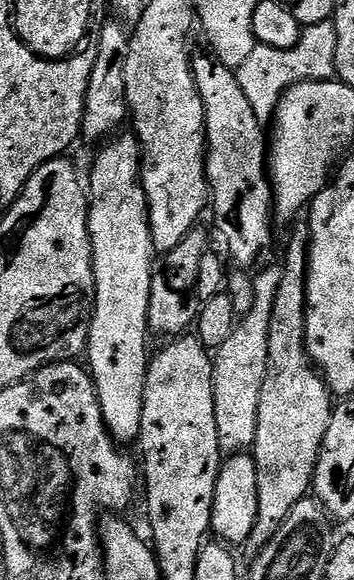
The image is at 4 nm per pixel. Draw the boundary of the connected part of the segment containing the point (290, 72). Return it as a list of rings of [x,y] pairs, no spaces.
[[[331,20],[320,24],[312,24],[309,34],[304,35],[297,46],[277,50],[273,46],[258,43],[237,70],[241,90],[245,90],[245,98],[249,98],[249,106],[253,106],[253,114],[257,114],[260,124],[272,123],[281,98],[294,84],[304,84],[306,80],[329,80],[336,75],[335,55],[337,54],[337,30]]]

